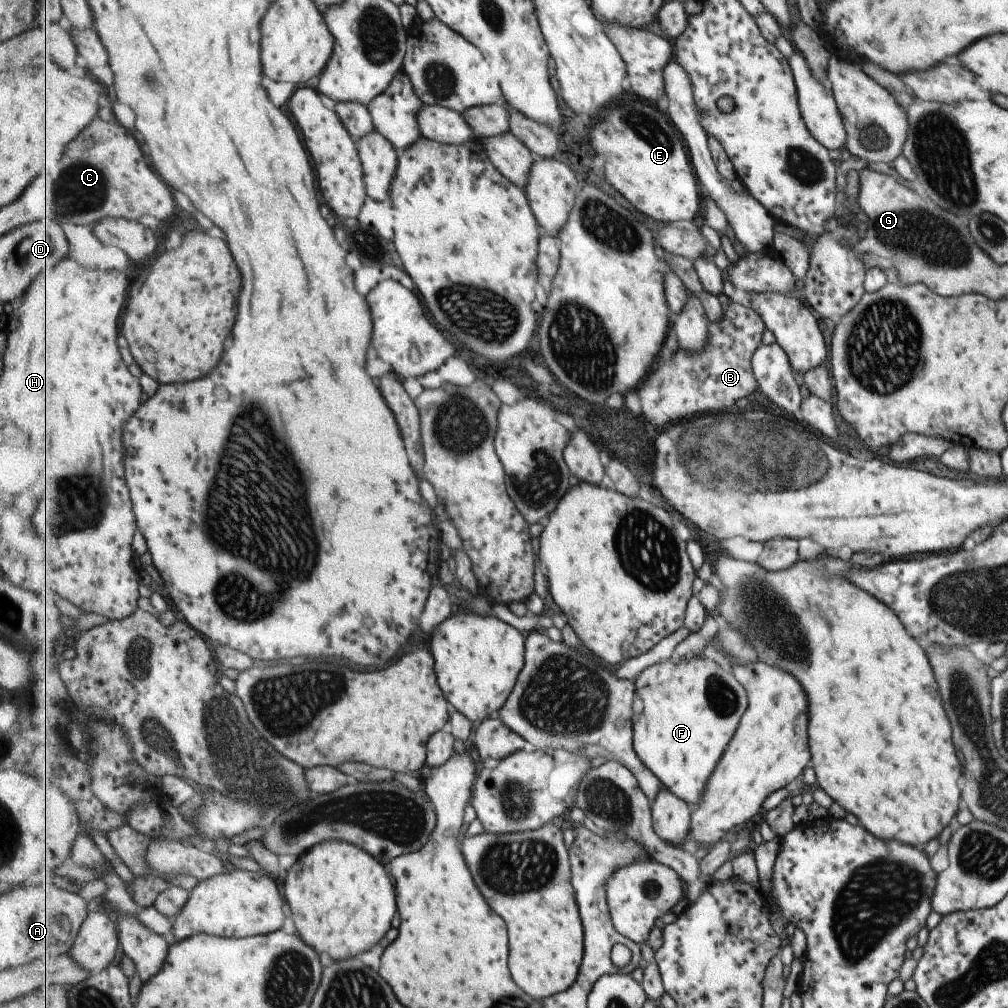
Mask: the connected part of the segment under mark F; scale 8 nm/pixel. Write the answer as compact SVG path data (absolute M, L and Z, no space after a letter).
M704 655L681 658L675 656L642 671L635 681L635 690L643 708L634 722L634 747L643 762L661 779L663 787L672 790L690 806L697 806L705 797L706 786L717 769L723 753L734 740L739 720L747 710L747 690L733 676L732 668L721 666L717 660Z

